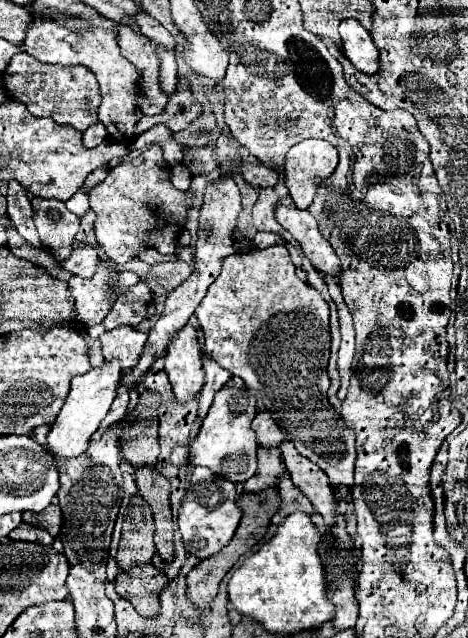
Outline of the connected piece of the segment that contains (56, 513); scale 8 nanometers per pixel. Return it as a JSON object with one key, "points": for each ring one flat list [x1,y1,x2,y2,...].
{"points":[[51,504,49,508,45,508,45,512,25,512,23,522,39,526,51,536,57,536,61,530,61,508,57,504]]}

